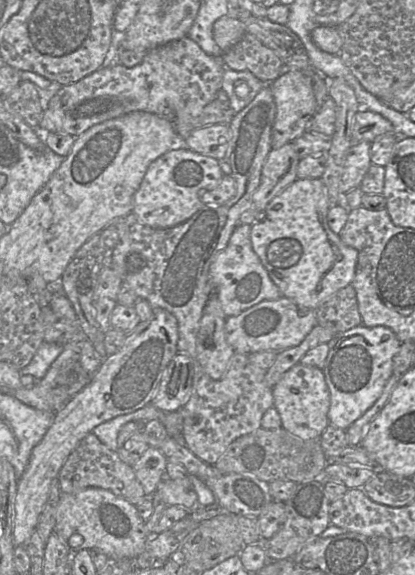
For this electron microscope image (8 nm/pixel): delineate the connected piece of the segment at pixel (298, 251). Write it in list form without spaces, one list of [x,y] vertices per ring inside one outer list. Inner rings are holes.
[[[318,178],[297,179],[280,194],[278,194],[266,207],[264,218],[251,225],[250,239],[254,252],[259,257],[261,263],[267,270],[269,277],[274,284],[279,288],[283,297],[289,298],[294,301],[300,308],[315,309],[317,310],[323,303],[332,297],[340,289],[351,285],[356,271],[358,251],[352,247],[344,244],[339,237],[339,234],[334,233],[327,224],[327,214],[331,209],[328,191]]]

